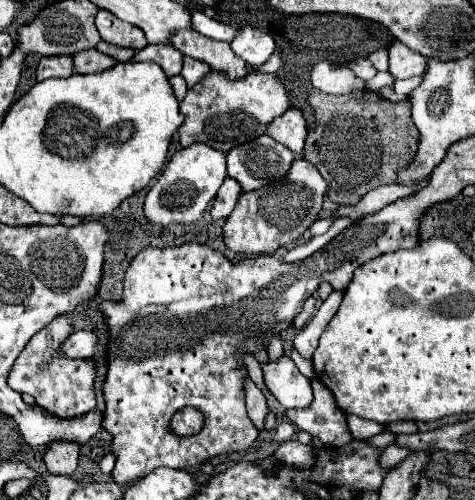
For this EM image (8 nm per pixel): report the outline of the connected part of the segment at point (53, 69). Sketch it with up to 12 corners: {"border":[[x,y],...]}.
{"border":[[70,56],[42,58],[36,80],[72,76]]}

